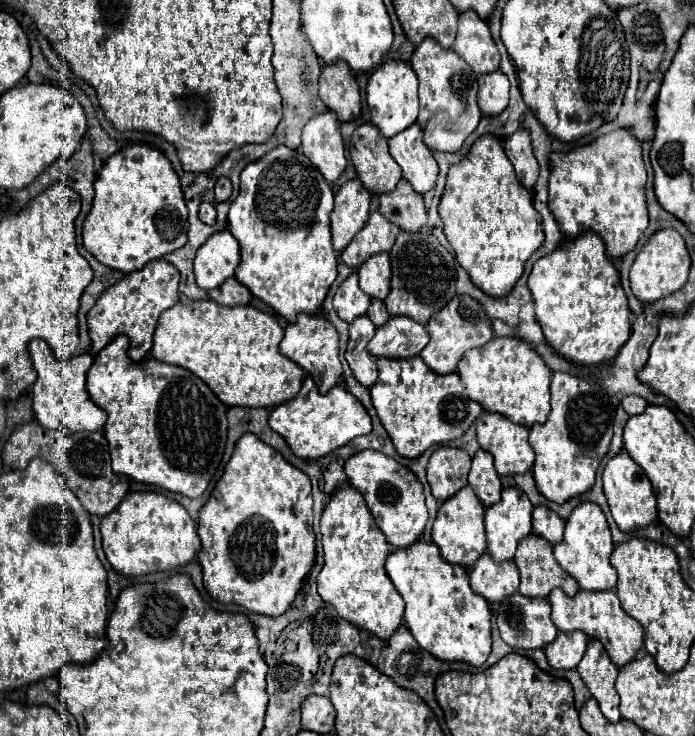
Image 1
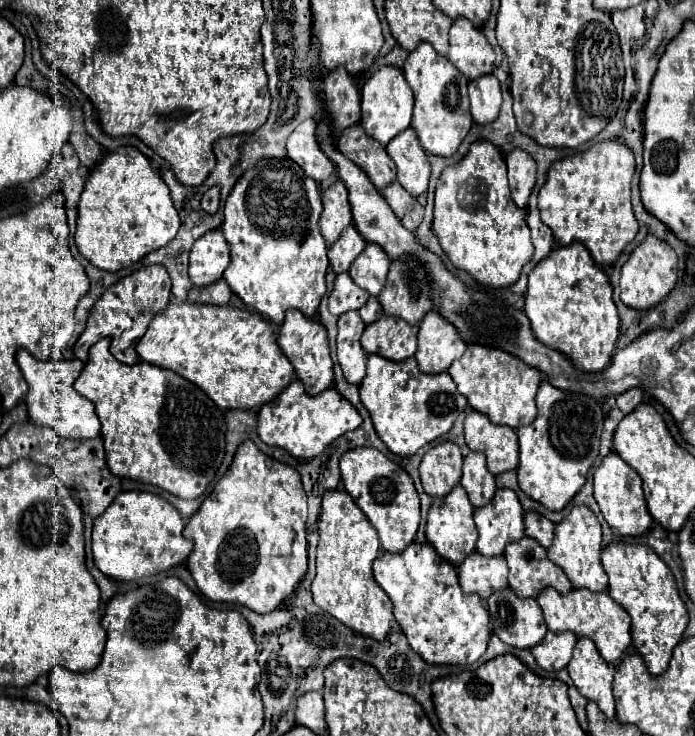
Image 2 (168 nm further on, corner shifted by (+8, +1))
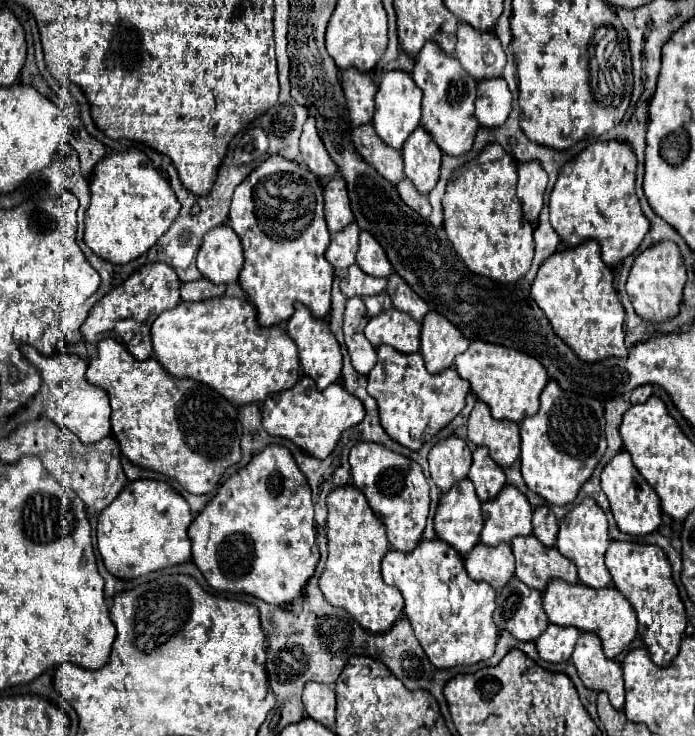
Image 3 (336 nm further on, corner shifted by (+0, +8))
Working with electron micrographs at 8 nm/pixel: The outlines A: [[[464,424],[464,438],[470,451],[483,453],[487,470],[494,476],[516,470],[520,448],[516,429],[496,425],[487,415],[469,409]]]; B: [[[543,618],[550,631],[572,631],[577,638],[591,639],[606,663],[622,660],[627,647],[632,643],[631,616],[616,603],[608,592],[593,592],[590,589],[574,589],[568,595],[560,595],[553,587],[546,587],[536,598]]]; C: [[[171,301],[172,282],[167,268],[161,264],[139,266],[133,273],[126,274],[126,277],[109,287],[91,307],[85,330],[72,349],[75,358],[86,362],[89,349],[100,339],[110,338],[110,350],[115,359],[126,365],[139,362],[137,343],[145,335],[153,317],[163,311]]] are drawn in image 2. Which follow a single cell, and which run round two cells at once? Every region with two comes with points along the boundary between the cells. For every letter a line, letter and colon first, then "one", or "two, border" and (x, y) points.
A: one
B: one
C: one

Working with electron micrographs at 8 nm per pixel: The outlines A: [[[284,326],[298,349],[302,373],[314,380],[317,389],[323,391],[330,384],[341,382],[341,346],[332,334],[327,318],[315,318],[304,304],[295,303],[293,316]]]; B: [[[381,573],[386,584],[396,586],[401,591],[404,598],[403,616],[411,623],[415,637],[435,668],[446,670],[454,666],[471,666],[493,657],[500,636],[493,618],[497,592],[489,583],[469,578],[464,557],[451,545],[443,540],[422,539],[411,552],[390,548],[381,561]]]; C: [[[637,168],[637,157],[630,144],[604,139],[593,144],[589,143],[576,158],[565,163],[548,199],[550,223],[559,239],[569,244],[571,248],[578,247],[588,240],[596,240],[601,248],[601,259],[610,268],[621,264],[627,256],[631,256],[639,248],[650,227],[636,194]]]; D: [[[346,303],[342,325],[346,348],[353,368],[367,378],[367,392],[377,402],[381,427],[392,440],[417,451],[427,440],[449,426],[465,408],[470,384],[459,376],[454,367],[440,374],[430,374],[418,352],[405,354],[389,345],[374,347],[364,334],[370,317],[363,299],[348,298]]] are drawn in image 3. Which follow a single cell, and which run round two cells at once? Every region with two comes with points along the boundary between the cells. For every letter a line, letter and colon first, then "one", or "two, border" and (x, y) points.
A: one
B: one
C: one
D: two, border (376, 347), (375, 363), (366, 374), (366, 377)

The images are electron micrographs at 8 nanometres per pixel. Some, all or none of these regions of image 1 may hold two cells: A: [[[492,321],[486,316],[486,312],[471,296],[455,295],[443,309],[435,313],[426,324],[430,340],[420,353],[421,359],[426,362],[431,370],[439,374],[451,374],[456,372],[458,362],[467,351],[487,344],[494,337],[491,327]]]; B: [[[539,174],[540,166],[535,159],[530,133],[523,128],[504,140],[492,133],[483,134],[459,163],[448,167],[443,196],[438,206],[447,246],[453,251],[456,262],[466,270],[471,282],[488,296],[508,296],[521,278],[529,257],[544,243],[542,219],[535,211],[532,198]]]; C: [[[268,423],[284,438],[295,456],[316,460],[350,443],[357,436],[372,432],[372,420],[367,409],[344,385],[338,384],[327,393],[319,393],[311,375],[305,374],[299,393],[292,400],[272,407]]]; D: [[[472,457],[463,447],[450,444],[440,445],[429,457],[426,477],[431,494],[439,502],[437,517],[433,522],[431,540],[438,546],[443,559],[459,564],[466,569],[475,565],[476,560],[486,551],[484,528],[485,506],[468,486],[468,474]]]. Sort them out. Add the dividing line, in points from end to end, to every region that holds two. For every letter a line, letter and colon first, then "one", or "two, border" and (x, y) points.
A: one
B: two, border (503, 140), (503, 148), (506, 157), (513, 166), (516, 179), (531, 191)
C: one
D: two, border (467, 485), (453, 494), (439, 503)

